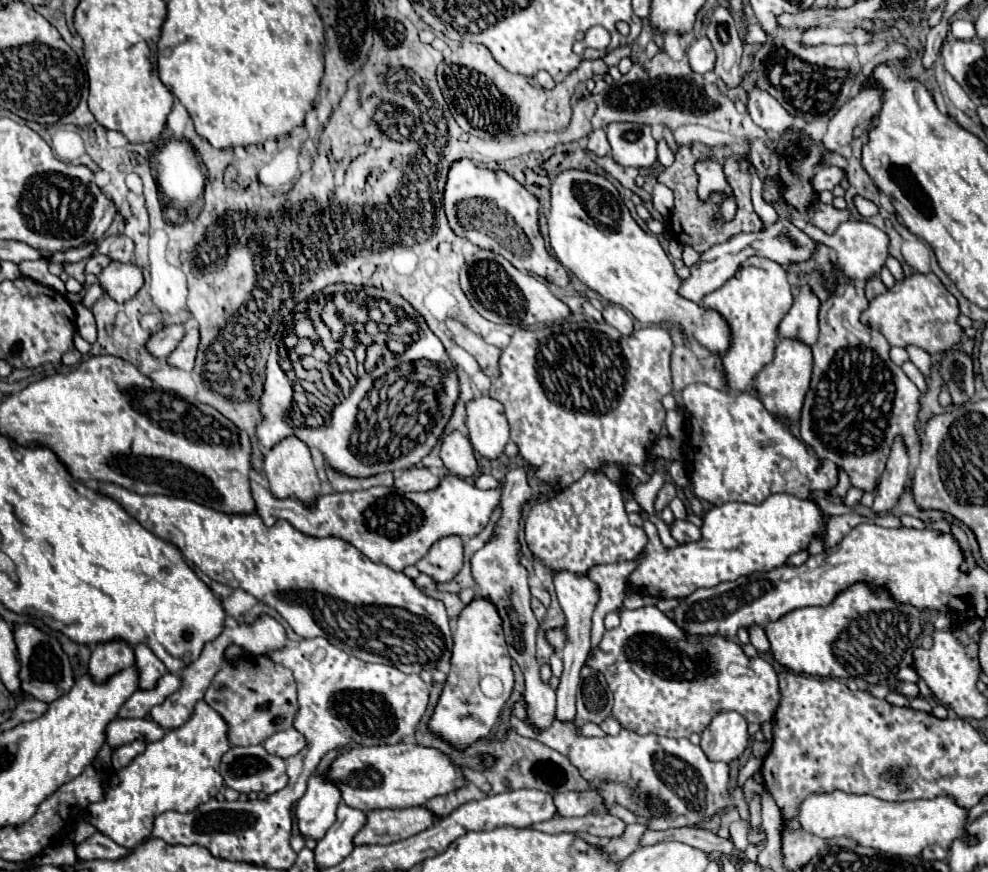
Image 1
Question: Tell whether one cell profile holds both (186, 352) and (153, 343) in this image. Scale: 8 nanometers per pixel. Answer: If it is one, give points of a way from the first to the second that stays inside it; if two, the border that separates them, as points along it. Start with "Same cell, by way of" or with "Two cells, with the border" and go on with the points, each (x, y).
Two cells, with the border (167, 359), (168, 356), (172, 354), (172, 352), (178, 347), (178, 344), (180, 344), (181, 339), (185, 336), (184, 324)

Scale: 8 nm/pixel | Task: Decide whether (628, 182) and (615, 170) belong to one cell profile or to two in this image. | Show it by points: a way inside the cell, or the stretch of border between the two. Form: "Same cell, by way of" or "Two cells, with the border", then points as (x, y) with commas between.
Same cell, by way of (622, 177)

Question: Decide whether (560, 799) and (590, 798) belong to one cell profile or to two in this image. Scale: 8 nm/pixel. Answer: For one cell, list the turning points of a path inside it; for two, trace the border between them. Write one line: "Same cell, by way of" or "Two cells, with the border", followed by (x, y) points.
Same cell, by way of (582, 805)

